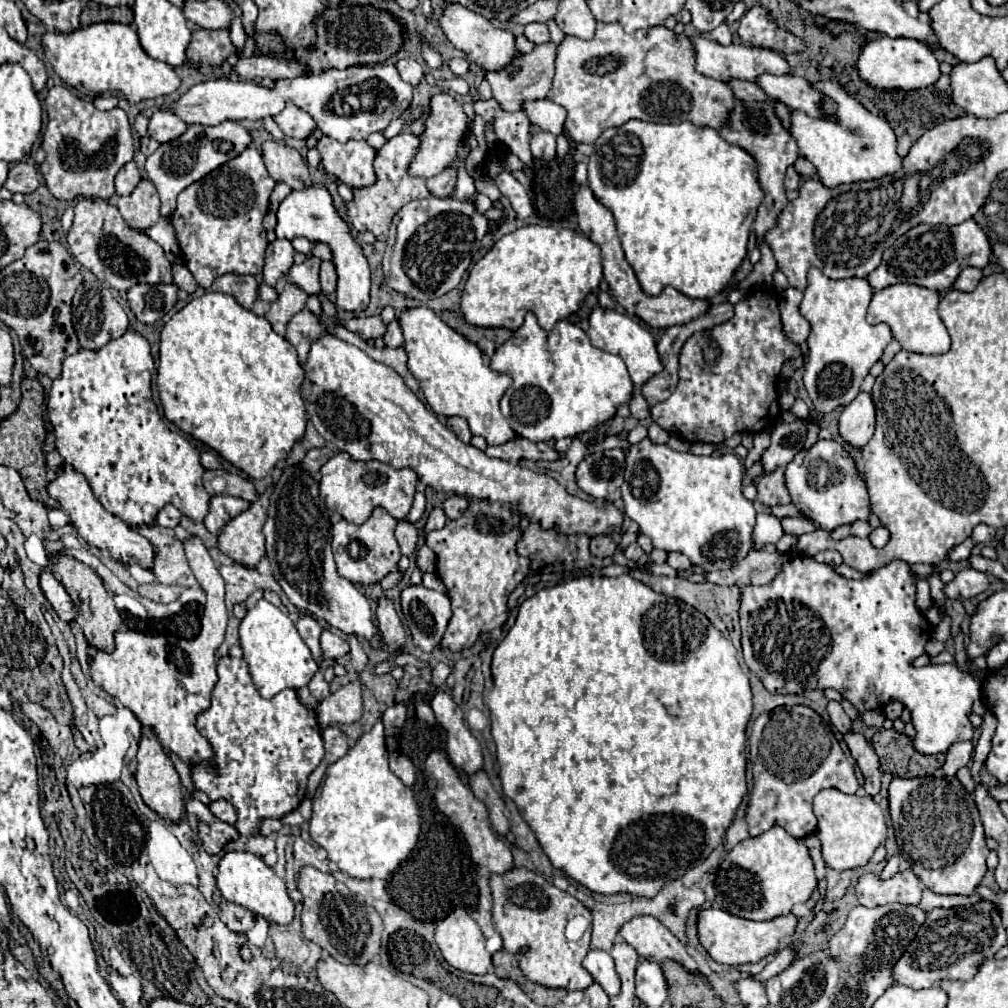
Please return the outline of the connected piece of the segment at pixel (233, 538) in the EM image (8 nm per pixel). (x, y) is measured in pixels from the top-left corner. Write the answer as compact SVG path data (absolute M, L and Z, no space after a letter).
M272 485L240 515L230 519L218 535L218 549L236 563L254 567L264 557L264 521Z

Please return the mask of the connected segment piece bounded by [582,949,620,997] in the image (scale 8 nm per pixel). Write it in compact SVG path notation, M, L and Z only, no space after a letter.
M588 951L586 959L584 959L584 969L594 977L594 981L598 985L602 985L602 989L614 997L620 993L620 979L618 979L618 973L614 969L614 961L610 957L608 951Z

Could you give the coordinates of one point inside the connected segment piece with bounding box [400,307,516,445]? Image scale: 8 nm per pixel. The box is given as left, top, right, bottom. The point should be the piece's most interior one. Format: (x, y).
(456, 381)

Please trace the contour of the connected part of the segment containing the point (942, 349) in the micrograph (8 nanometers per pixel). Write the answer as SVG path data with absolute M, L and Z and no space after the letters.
M908 283L890 285L874 293L872 303L868 307L866 321L870 325L886 323L892 329L894 339L898 339L898 343L906 351L914 351L922 355L942 355L950 349L950 335L942 319L938 317L938 303L940 303L938 291L920 287L920 285L908 285Z

